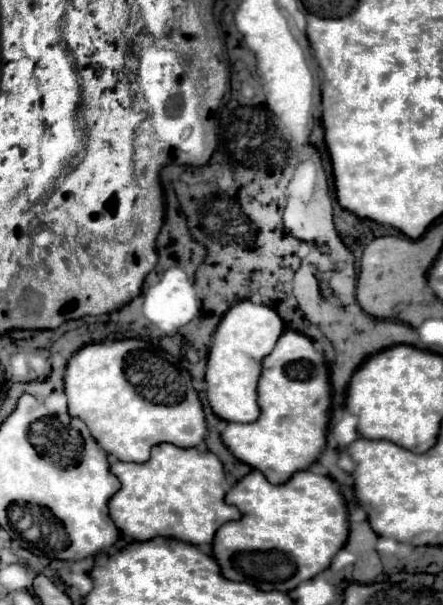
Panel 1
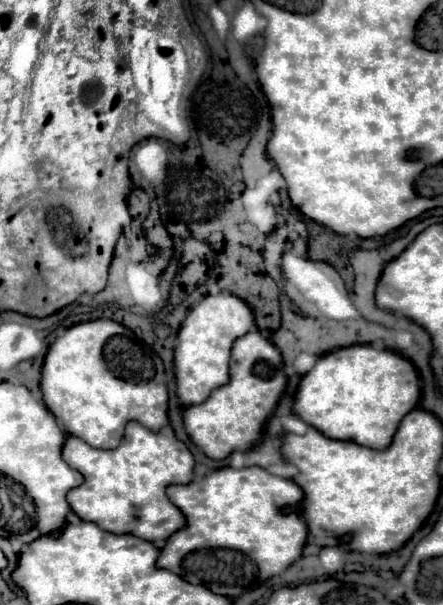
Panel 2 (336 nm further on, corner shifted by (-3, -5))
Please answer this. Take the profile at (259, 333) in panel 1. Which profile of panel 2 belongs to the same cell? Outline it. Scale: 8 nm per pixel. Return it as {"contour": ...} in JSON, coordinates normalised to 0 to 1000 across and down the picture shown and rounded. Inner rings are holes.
{"contour":[[[517,483],[458,489],[422,516],[400,549],[395,572],[395,635],[400,655],[418,671],[454,668],[458,661],[467,661],[481,641],[517,631],[521,569],[571,539],[571,519],[562,516],[562,506]]]}

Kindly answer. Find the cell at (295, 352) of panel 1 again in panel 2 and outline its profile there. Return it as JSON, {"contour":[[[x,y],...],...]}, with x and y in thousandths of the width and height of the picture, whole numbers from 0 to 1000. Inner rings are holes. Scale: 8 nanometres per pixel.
{"contour":[[[580,545],[558,549],[521,572],[517,631],[485,641],[463,664],[422,671],[413,678],[418,714],[427,717],[431,731],[481,760],[503,760],[530,744],[571,740],[643,645],[643,628],[648,621],[625,575]]]}

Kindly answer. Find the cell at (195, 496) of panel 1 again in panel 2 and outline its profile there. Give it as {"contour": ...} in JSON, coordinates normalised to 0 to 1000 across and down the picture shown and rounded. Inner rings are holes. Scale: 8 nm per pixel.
{"contour":[[[296,694],[260,744],[205,740],[183,724],[156,717],[142,731],[138,757],[187,787],[187,800],[151,813],[151,833],[183,860],[214,863],[251,883],[300,883],[354,906],[418,869],[418,853],[372,817],[372,803],[427,800],[436,787],[440,760],[409,727],[377,724]]]}

